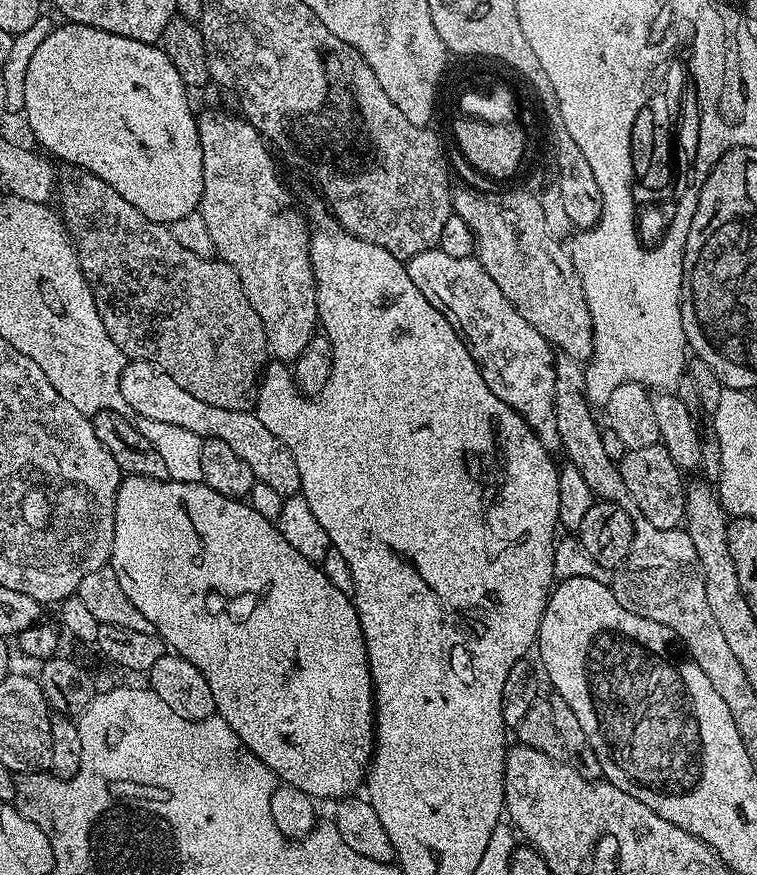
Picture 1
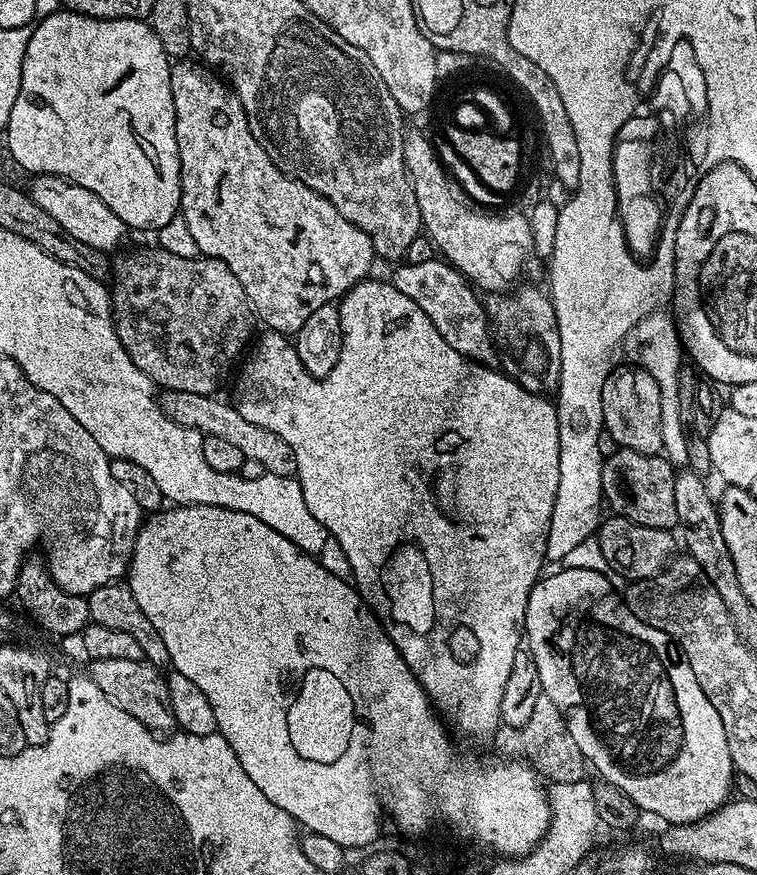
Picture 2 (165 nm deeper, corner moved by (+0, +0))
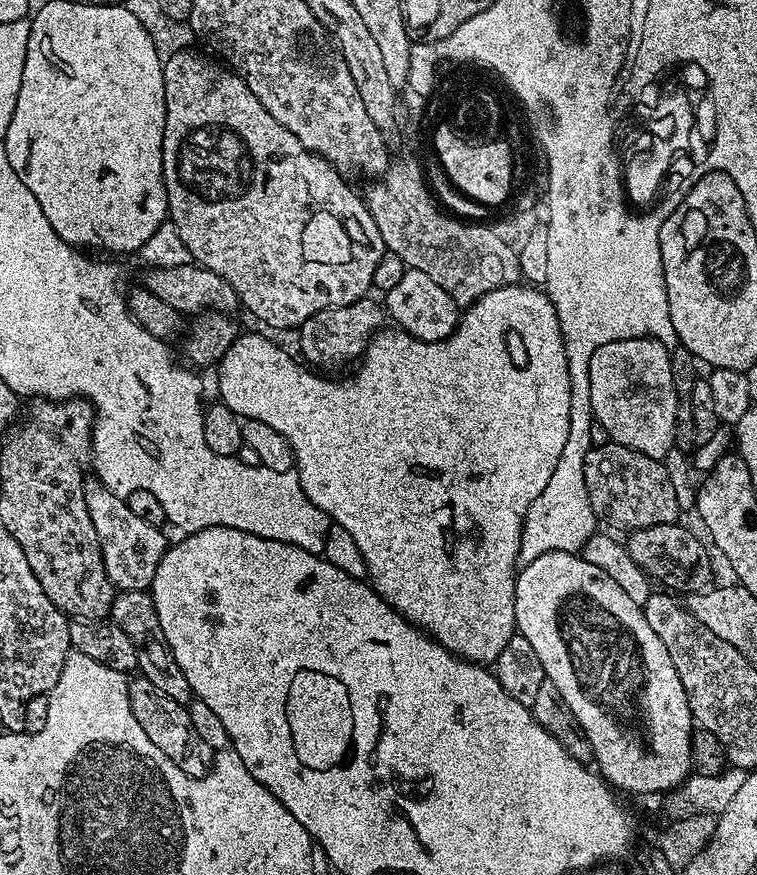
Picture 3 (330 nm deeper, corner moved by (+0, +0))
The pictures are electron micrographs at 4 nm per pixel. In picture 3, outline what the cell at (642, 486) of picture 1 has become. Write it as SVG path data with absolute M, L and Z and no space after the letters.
M603 443L588 451L584 467L586 494L590 494L590 506L596 512L597 521L604 523L605 520L625 530L677 523L682 513L663 463L621 444Z

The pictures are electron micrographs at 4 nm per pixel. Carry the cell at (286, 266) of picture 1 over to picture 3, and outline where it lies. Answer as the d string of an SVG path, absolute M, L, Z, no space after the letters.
M193 50L180 51L167 57L164 65L164 93L166 94L166 126L162 138L162 170L164 171L164 185L168 199L168 214L170 223L178 230L178 238L186 242L189 257L199 267L208 268L218 274L236 291L237 301L244 304L264 324L272 328L299 329L314 314L327 308L346 306L355 300L363 300L369 295L374 278L374 266L385 254L382 234L378 234L378 226L370 214L365 197L360 196L347 184L345 177L329 162L318 154L306 150L282 122L270 118L266 106L254 98L250 86L246 86L244 79L227 67L215 64L204 56L199 56Z

